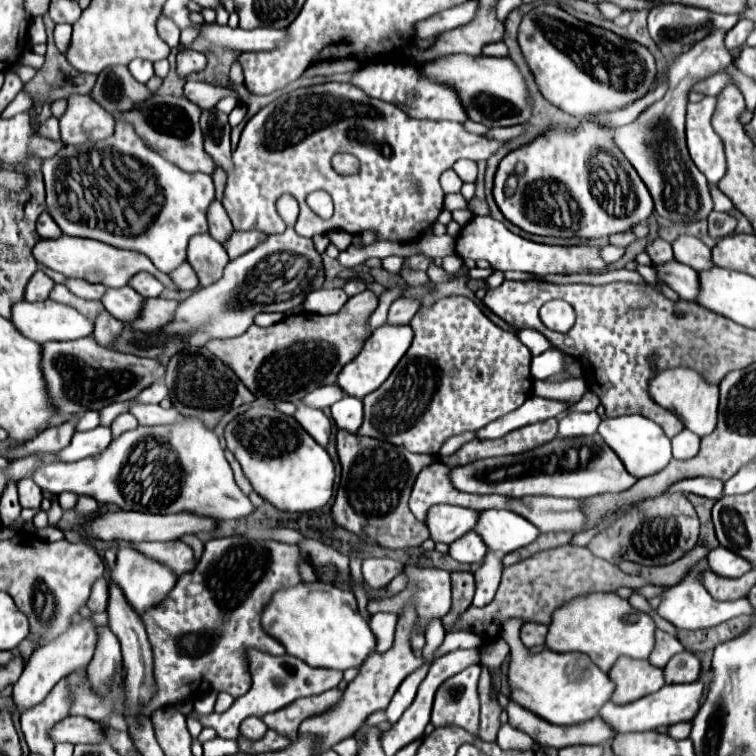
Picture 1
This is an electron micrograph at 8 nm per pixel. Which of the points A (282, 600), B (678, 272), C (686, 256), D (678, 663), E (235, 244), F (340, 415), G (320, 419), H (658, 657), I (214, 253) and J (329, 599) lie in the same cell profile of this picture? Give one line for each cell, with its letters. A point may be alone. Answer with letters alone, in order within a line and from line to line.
A J
B
C
D
E
F
G
H
I

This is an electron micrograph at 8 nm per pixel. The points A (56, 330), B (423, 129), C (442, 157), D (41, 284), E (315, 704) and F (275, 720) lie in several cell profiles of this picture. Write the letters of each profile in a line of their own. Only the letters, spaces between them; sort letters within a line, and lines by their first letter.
A
B C
D
E F

